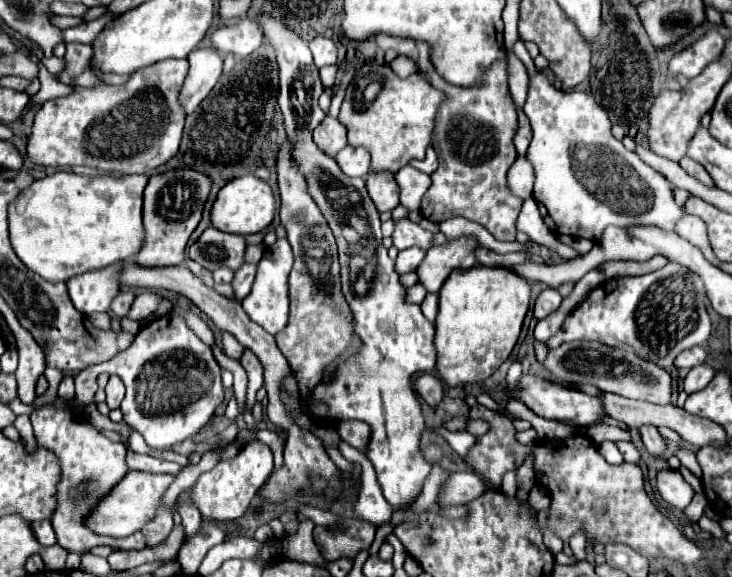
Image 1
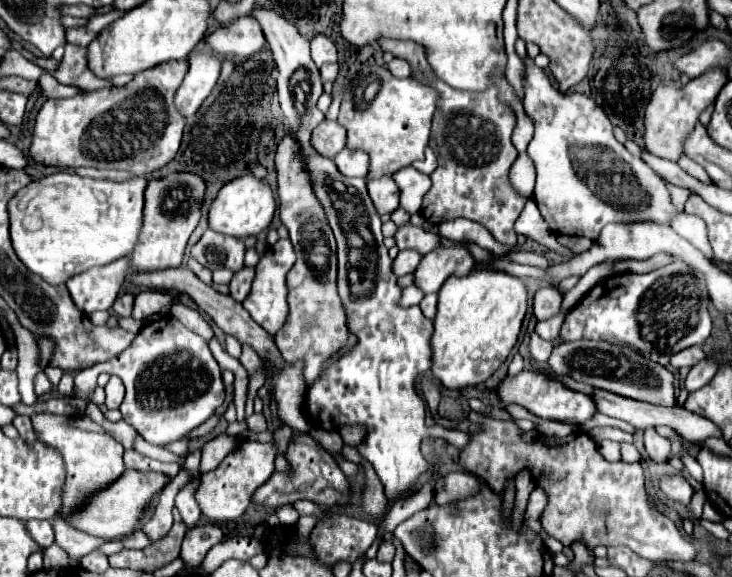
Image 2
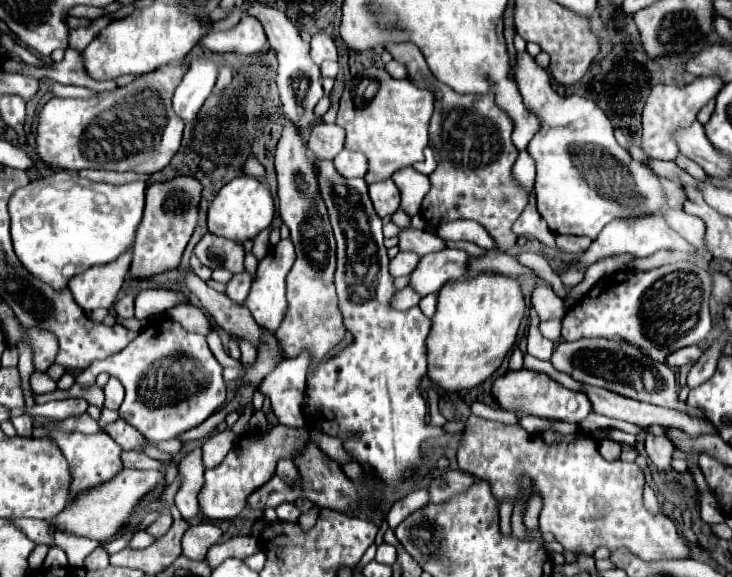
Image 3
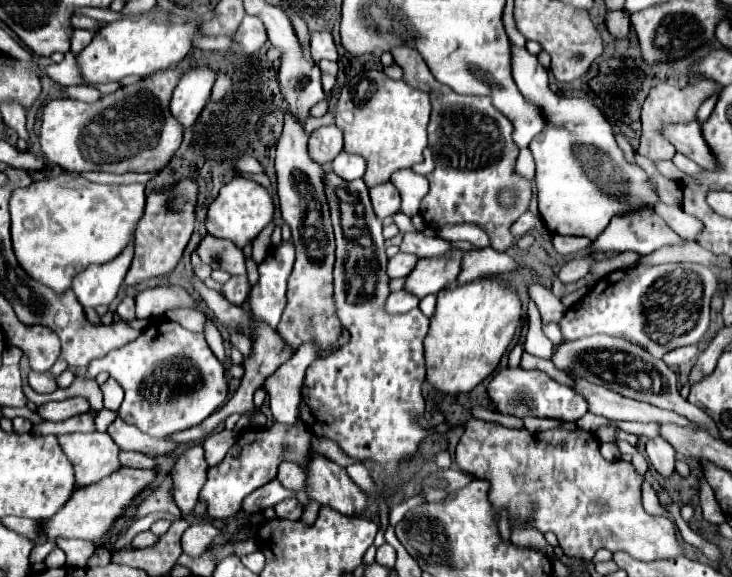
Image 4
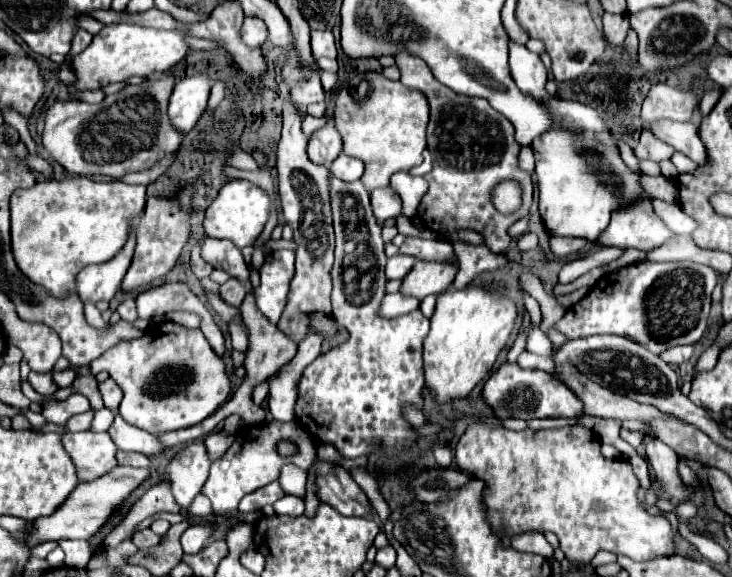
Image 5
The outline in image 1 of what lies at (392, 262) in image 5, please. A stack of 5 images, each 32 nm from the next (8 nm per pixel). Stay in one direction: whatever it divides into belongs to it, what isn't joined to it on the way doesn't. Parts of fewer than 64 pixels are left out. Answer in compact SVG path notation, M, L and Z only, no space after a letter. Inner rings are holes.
M412 246L408 250L402 250L396 258L396 270L398 274L406 274L406 272L412 272L420 266L420 262L424 260L426 256L426 250L418 248L418 246Z

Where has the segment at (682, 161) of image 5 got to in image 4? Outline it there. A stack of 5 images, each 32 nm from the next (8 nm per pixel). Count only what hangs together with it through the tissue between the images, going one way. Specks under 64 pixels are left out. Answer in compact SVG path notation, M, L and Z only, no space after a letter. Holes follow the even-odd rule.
M676 154L672 162L674 162L684 174L688 174L688 176L702 176L702 168L696 166L692 160L688 160L688 158L682 156L682 154Z

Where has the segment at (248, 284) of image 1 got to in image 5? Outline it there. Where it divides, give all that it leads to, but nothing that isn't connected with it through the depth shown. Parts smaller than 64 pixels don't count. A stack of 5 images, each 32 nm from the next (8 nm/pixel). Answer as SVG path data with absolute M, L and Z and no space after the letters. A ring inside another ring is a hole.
M230 278L226 284L220 286L220 296L232 304L232 306L240 306L244 302L244 296L246 296L246 288L244 288L244 282L238 280L238 278Z

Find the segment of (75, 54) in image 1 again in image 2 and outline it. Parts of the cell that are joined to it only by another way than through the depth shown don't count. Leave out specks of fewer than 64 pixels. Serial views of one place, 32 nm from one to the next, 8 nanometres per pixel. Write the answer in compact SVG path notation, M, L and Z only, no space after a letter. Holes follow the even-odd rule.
M66 44L64 60L60 61L60 68L51 74L62 84L78 86L84 90L96 90L96 88L110 86L110 82L104 82L102 78L92 74L86 60L88 60L88 48L76 46L76 44Z

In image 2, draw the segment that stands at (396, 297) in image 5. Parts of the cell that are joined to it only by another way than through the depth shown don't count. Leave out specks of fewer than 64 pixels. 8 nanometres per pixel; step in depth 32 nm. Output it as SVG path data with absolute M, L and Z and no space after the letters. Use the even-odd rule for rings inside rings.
M408 286L408 288L404 288L404 294L402 294L402 298L400 298L400 304L404 304L404 306L420 304L422 298L424 298L424 292L420 292L420 288Z

